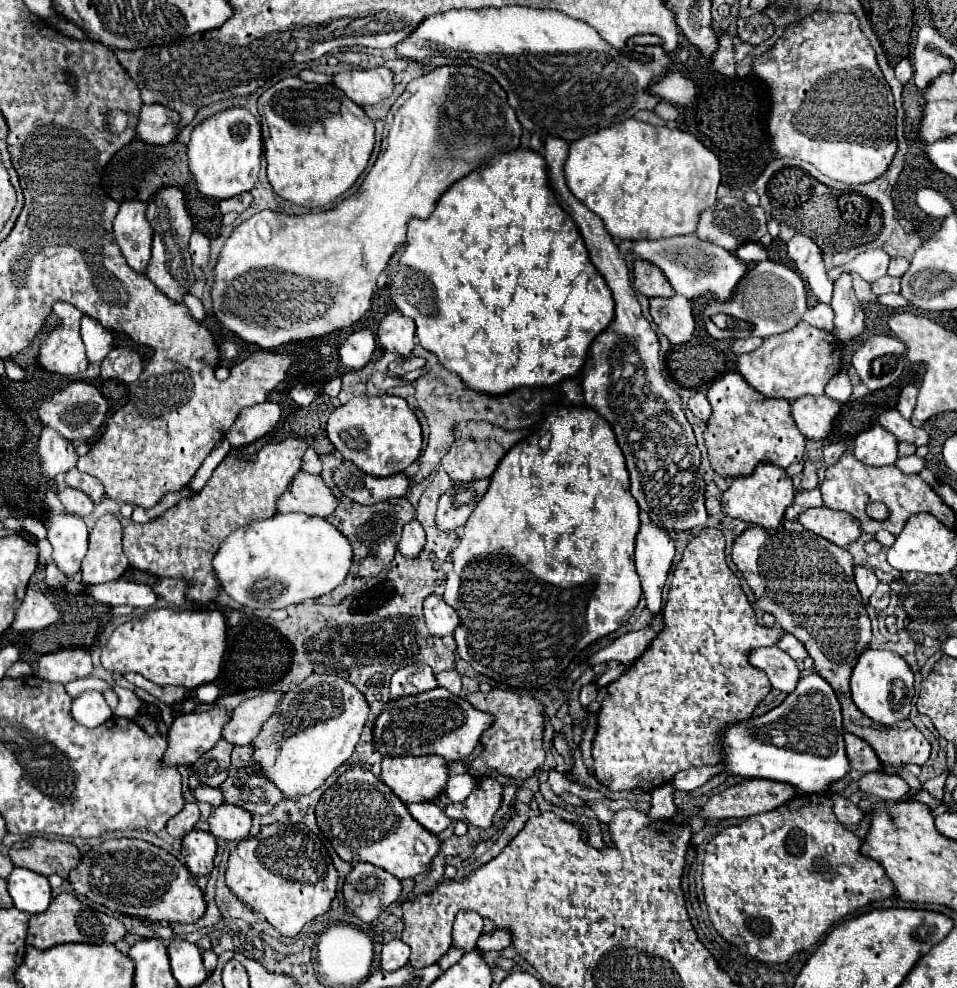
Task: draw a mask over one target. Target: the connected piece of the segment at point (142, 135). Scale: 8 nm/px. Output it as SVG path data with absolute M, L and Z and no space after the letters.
M149 104L141 108L137 138L149 144L169 144L177 138L177 112L169 112L163 104Z

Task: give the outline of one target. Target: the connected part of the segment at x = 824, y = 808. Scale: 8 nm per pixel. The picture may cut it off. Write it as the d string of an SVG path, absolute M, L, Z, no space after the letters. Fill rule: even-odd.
M805 794L771 812L753 814L737 826L719 832L705 846L703 894L713 928L743 954L763 964L783 964L793 954L811 948L835 922L849 912L889 898L895 892L885 870L859 852L861 840L843 828L831 812L825 794Z

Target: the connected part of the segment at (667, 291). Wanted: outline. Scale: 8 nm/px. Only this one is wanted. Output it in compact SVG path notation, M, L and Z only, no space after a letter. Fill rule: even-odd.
M635 260L633 264L633 286L637 292L641 292L647 298L671 298L675 296L669 280L665 280L665 274L655 268L655 264L649 264L647 260Z

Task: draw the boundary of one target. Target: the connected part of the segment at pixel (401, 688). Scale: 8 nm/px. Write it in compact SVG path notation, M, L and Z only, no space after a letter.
M411 664L397 670L391 676L391 700L399 700L401 696L411 696L417 692L427 692L437 688L435 674L427 664Z

